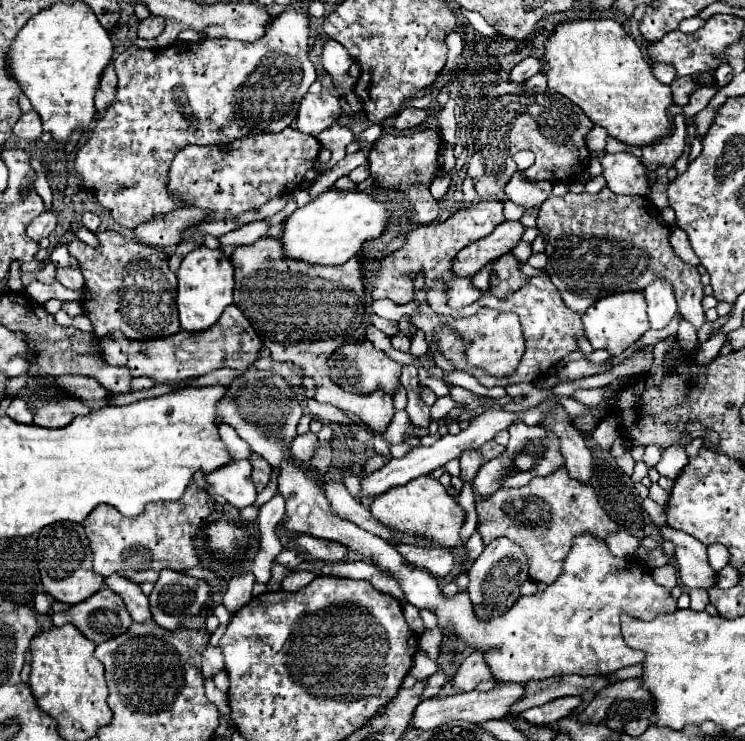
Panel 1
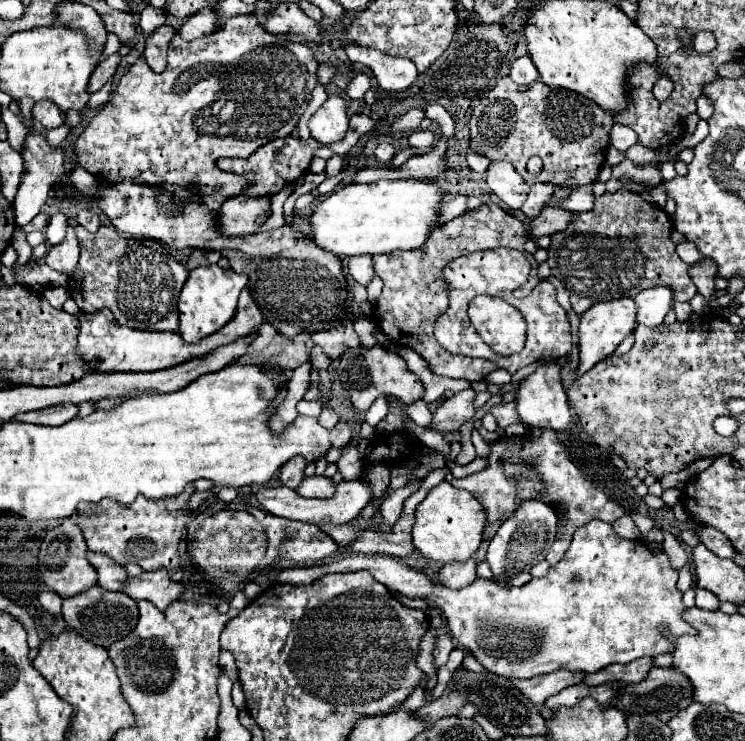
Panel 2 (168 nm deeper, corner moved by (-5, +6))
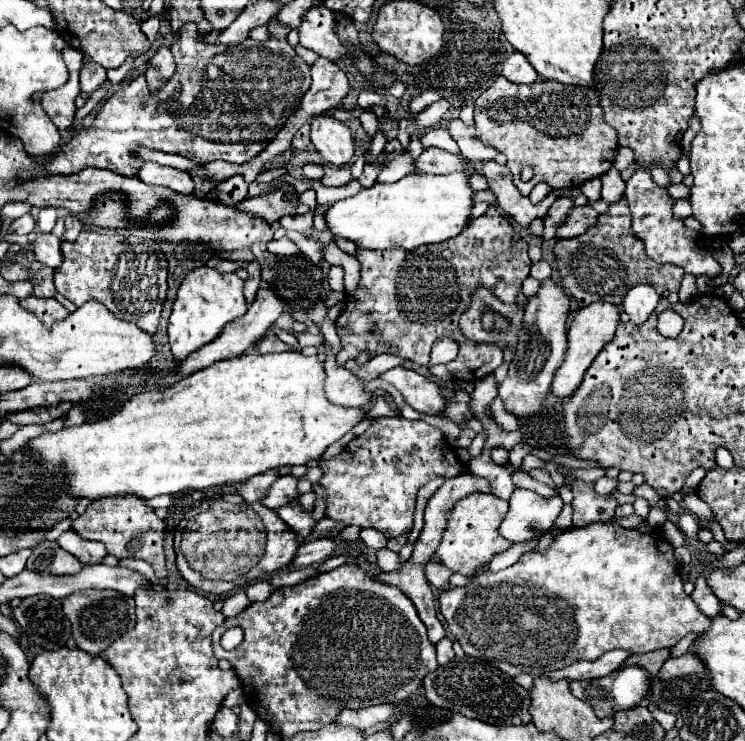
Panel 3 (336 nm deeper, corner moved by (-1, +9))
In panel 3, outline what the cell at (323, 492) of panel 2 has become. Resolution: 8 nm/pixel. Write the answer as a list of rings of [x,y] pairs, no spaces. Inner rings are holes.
[[[281,476],[271,484],[271,488],[267,490],[261,504],[271,510],[279,510],[281,506],[289,504],[291,498],[295,498],[295,496],[297,496],[297,478]]]

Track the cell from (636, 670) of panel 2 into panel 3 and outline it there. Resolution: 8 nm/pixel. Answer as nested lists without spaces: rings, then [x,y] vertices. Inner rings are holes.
[[[667,648],[657,650],[657,652],[647,652],[647,654],[633,654],[623,662],[623,666],[641,666],[655,676],[659,672],[659,668],[665,664],[665,660],[669,660],[669,656],[671,654]]]

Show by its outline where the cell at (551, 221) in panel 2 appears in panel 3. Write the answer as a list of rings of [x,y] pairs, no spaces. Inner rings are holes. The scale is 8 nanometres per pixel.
[[[575,206],[571,210],[571,216],[567,218],[567,222],[563,226],[559,226],[557,236],[559,238],[577,238],[577,236],[585,234],[597,222],[597,218],[599,218],[599,214],[591,206]]]

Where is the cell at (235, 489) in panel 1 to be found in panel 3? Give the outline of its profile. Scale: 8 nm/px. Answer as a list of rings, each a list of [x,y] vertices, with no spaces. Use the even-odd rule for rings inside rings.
[[[289,502],[289,506],[283,506],[277,510],[279,518],[297,534],[297,542],[305,542],[311,536],[311,530],[315,526],[313,514],[305,512],[299,502]]]

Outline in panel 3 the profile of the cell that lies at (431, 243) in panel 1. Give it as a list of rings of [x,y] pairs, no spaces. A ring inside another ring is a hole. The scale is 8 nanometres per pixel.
[[[483,214],[481,218],[473,218],[471,226],[467,226],[467,230],[463,230],[463,234],[459,234],[457,238],[441,242],[437,246],[419,246],[409,254],[401,254],[401,248],[387,250],[357,248],[355,258],[361,264],[361,282],[355,292],[347,294],[345,308],[335,322],[337,334],[341,338],[341,350],[335,356],[339,366],[345,366],[347,360],[355,360],[357,354],[361,352],[367,352],[369,358],[375,358],[377,354],[395,354],[417,364],[429,364],[431,346],[439,336],[451,336],[459,342],[459,356],[453,362],[431,366],[431,372],[439,378],[475,384],[477,380],[489,376],[503,362],[503,350],[499,346],[477,344],[465,338],[459,332],[459,318],[469,308],[471,296],[479,286],[489,288],[501,302],[513,304],[517,294],[521,292],[523,280],[529,276],[531,260],[527,256],[527,242],[515,236],[515,228],[509,224],[505,216]]]

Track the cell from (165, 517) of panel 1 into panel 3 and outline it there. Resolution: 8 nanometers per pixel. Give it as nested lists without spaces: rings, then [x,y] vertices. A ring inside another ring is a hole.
[[[115,496],[115,498],[101,498],[93,500],[87,510],[73,520],[73,530],[85,540],[103,542],[107,552],[117,558],[139,558],[153,566],[157,578],[167,576],[165,568],[165,552],[163,552],[163,536],[165,536],[165,522],[155,516],[151,508],[137,496]]]

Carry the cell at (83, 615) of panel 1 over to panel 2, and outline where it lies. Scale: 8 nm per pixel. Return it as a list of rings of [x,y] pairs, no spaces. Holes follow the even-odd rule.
[[[99,585],[87,589],[87,593],[81,593],[79,597],[67,597],[63,599],[63,619],[73,627],[79,635],[89,639],[95,645],[109,647],[111,643],[123,639],[131,629],[135,629],[139,619],[137,603],[125,595],[125,593],[113,593]]]

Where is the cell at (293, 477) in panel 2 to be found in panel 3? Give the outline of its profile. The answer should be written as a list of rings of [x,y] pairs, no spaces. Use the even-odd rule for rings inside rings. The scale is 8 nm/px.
[[[265,472],[265,474],[261,474],[261,476],[253,476],[253,478],[249,478],[249,480],[245,480],[243,484],[237,484],[237,492],[245,498],[245,502],[255,502],[255,500],[259,500],[261,502],[261,498],[263,498],[263,494],[267,494],[267,486],[271,486],[271,482],[275,482],[275,478],[277,478],[279,474],[277,472]]]

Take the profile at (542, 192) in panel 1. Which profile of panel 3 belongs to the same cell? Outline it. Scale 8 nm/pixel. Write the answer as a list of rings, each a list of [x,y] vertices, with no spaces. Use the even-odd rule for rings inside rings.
[[[495,160],[485,162],[481,168],[481,174],[487,178],[491,192],[497,196],[499,208],[517,220],[517,224],[529,232],[529,224],[535,218],[542,218],[548,211],[549,207],[559,197],[557,193],[551,191],[546,198],[538,205],[531,204],[529,198],[521,196],[519,190],[513,184],[511,172],[507,166],[497,164]]]

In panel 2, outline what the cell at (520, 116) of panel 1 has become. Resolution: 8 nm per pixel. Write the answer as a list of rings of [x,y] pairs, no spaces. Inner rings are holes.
[[[505,75],[485,95],[487,99],[483,109],[479,107],[469,119],[473,153],[483,155],[489,161],[509,161],[531,185],[541,181],[573,189],[589,185],[597,179],[609,147],[609,129],[613,125],[611,113],[599,109],[593,101],[579,93],[553,89],[539,79],[527,87],[521,87]],[[523,99],[529,101],[529,105],[513,105]],[[531,155],[537,155],[543,161],[539,175],[531,175],[525,167]]]

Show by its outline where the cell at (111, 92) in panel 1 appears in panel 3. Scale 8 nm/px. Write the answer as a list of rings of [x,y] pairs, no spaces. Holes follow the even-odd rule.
[[[89,60],[89,62],[83,64],[83,68],[81,68],[81,92],[91,94],[91,92],[97,90],[105,80],[107,80],[107,76],[105,76],[105,68],[103,68],[103,66],[99,66],[99,64],[93,62],[93,60]]]

